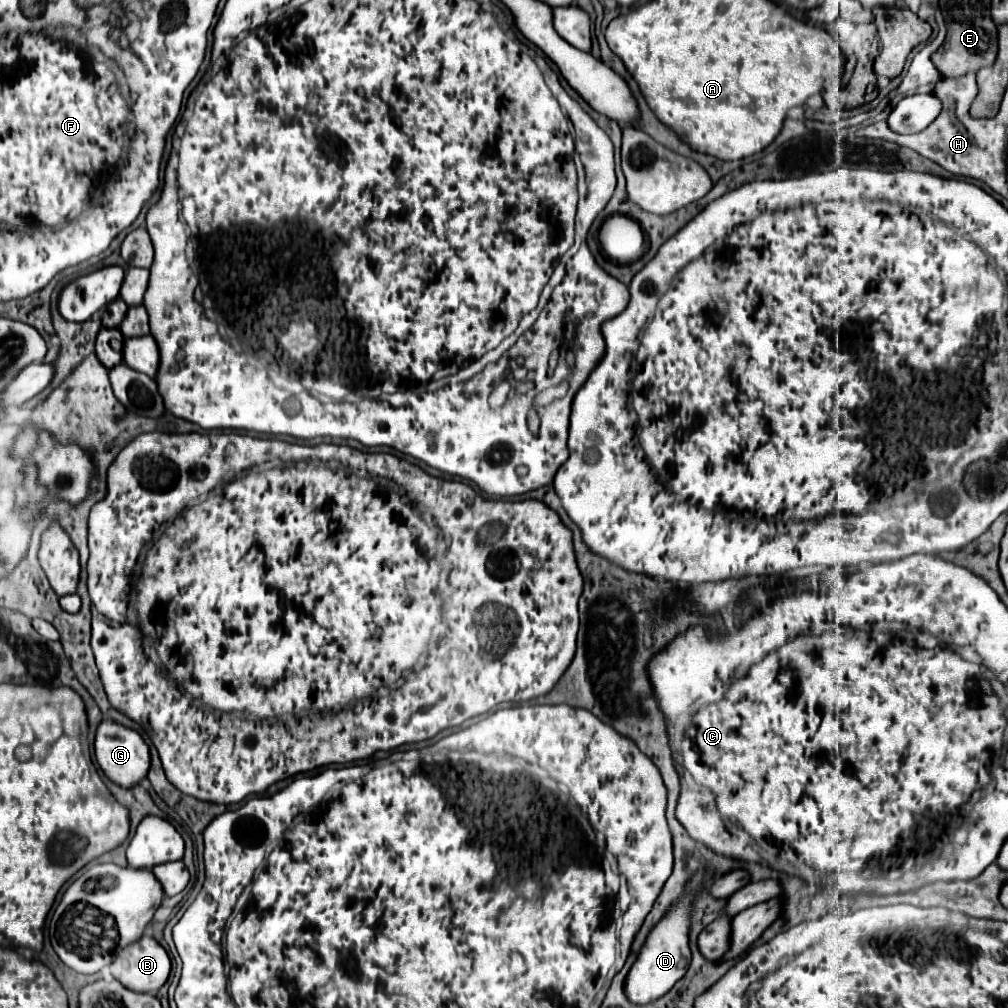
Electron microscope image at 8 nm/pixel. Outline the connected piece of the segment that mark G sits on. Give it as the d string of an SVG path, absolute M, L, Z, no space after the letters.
M102 721L96 731L94 750L97 763L106 773L106 777L124 789L136 787L142 781L142 777L148 775L150 751L148 751L148 745L142 741L142 737L134 729L122 727L114 721Z

